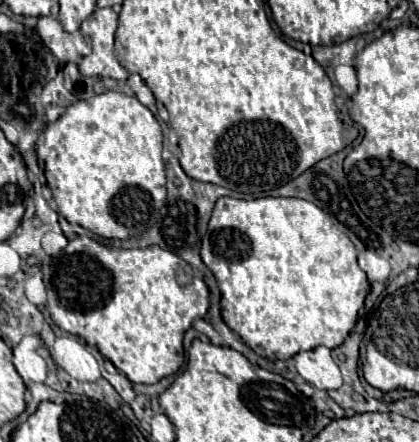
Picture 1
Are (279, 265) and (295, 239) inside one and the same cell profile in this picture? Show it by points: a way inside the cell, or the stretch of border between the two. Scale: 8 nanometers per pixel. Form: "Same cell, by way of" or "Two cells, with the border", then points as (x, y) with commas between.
Same cell, by way of (284, 253)

